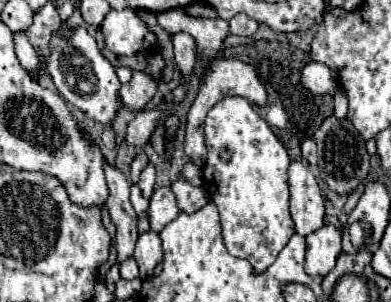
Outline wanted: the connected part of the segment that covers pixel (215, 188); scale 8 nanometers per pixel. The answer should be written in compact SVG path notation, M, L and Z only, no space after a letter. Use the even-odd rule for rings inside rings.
M226 96L208 112L204 134L208 156L202 168L202 188L218 206L224 244L232 256L246 258L252 264L254 274L262 274L294 234L286 184L286 168L290 164L288 152L266 120L262 120L250 102L240 96ZM224 148L232 150L230 162L218 158Z

